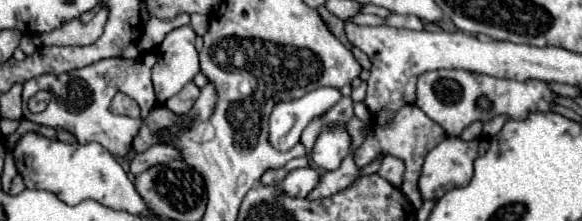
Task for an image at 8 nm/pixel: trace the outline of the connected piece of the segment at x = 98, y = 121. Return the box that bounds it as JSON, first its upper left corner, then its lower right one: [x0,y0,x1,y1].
[23,52,157,156]

